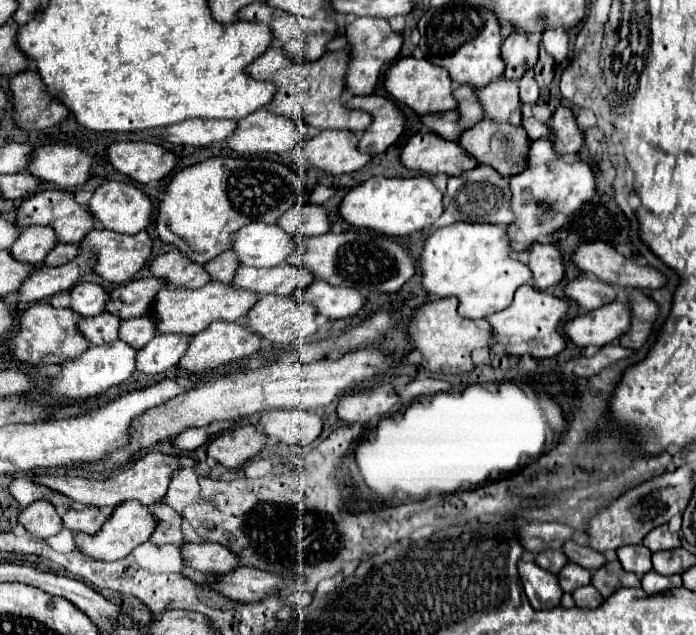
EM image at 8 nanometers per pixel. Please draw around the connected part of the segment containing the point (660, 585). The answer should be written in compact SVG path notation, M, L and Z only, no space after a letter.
M654 569L648 571L648 573L642 577L642 589L644 589L648 595L662 593L662 591L668 591L668 589L672 589L672 587L674 587L674 585L672 585L670 577L660 575L660 573L656 573Z

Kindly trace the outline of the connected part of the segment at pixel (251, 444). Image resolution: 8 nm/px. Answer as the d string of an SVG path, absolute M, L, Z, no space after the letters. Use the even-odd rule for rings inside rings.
M244 425L214 437L206 453L220 465L234 469L240 467L244 461L252 459L256 453L260 453L264 443L266 443L264 433L260 433L254 425Z

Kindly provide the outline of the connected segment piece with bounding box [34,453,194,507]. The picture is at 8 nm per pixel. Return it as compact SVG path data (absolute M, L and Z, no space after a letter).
M148 453L140 459L130 461L128 467L122 467L122 469L118 469L118 473L104 477L104 479L88 479L88 477L76 477L76 475L34 475L34 481L70 497L76 503L84 503L84 505L118 507L126 501L138 501L142 505L152 505L152 503L158 503L166 495L172 471L176 471L180 467L192 467L192 465L194 465L194 461L190 457Z

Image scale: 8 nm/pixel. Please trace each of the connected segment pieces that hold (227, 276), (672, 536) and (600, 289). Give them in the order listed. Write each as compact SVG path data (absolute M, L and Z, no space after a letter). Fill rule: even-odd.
M224 251L222 255L218 255L210 263L206 263L206 269L212 275L212 279L222 281L222 283L232 283L238 267L240 267L240 263L236 259L236 253L232 253L232 251Z
M664 525L664 527L656 527L654 531L650 531L650 533L644 537L644 545L646 545L650 551L674 549L674 547L680 547L680 537L678 537L678 533L670 533L670 531L668 531L668 525Z
M584 275L584 277L578 277L576 281L568 283L566 285L566 295L570 299L574 299L580 307L584 307L586 311L592 311L592 309L598 309L602 307L604 303L612 303L616 301L618 293L612 285L608 283L602 283L600 279L596 277L590 277L590 275Z

